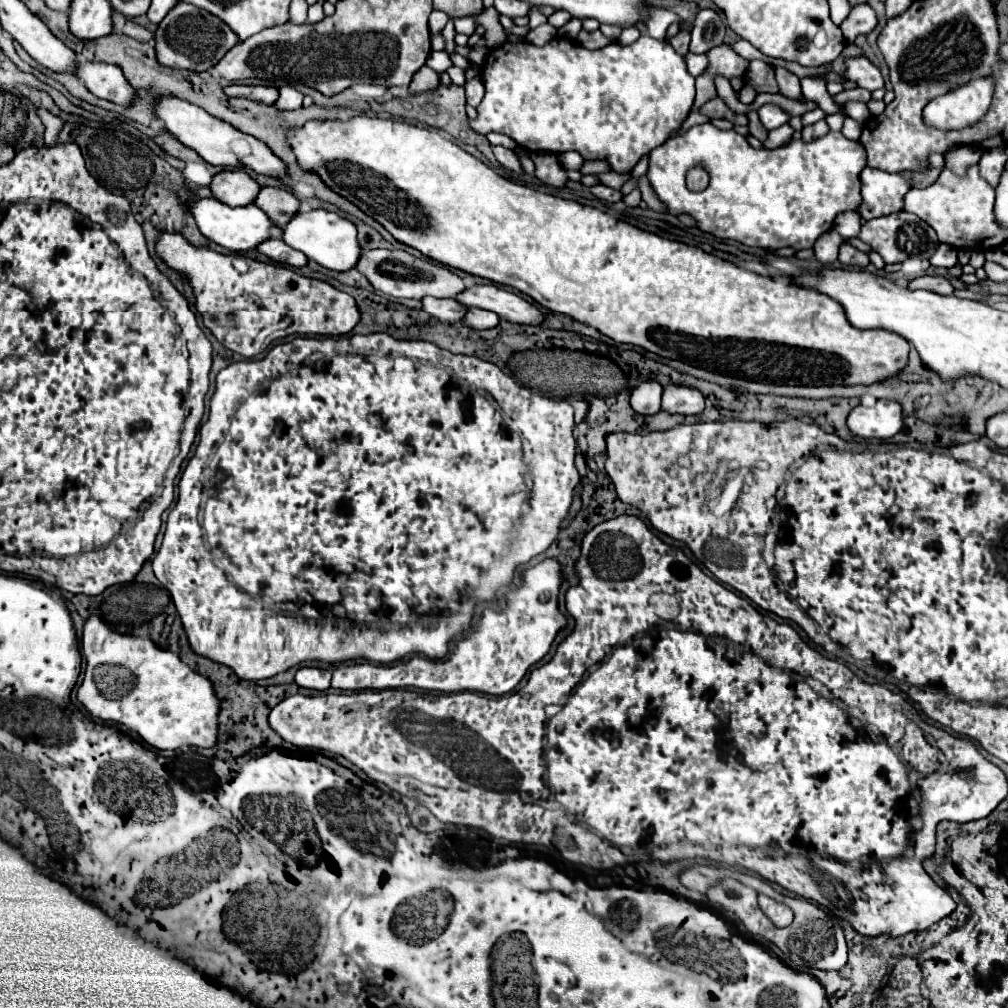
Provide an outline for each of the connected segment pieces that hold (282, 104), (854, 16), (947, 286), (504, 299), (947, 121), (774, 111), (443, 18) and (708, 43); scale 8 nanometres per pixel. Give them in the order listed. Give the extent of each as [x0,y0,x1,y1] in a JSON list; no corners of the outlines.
[[274,86,302,110],[840,4,876,42],[908,276,954,296],[454,284,542,324],[922,76,996,130],[758,104,788,130],[430,12,448,34],[690,10,726,54]]

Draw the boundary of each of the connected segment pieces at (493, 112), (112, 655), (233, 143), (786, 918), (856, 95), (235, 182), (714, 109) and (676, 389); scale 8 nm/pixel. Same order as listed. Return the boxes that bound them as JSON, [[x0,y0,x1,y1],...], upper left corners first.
[[472,36,696,170],[78,614,220,750],[156,98,288,178],[758,894,794,928],[832,88,871,105],[210,170,260,206],[700,98,748,126],[662,386,704,416]]

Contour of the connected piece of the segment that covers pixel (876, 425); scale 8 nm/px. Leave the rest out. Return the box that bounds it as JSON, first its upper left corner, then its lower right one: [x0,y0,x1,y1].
[846,400,902,438]

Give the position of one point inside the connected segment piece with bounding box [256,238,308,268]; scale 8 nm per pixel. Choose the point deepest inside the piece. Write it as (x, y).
(275, 248)

